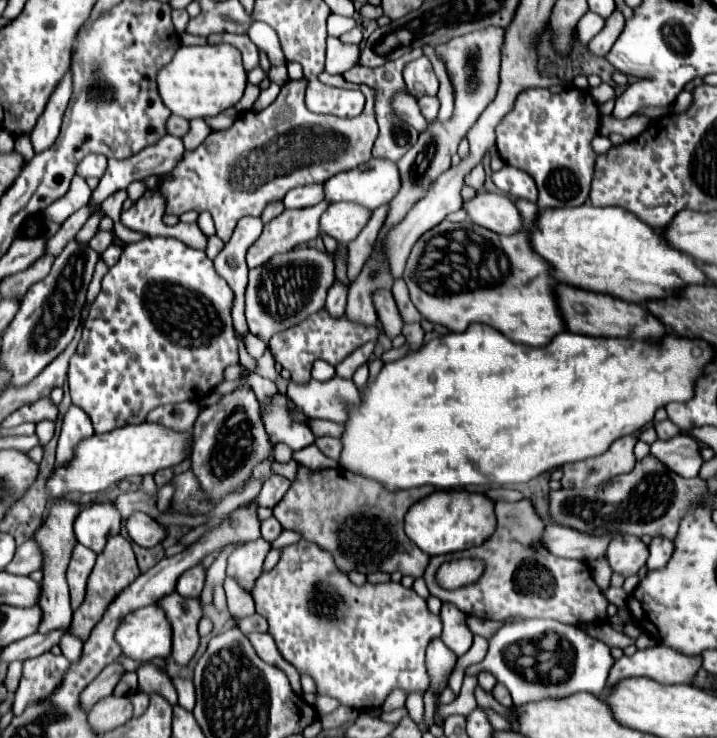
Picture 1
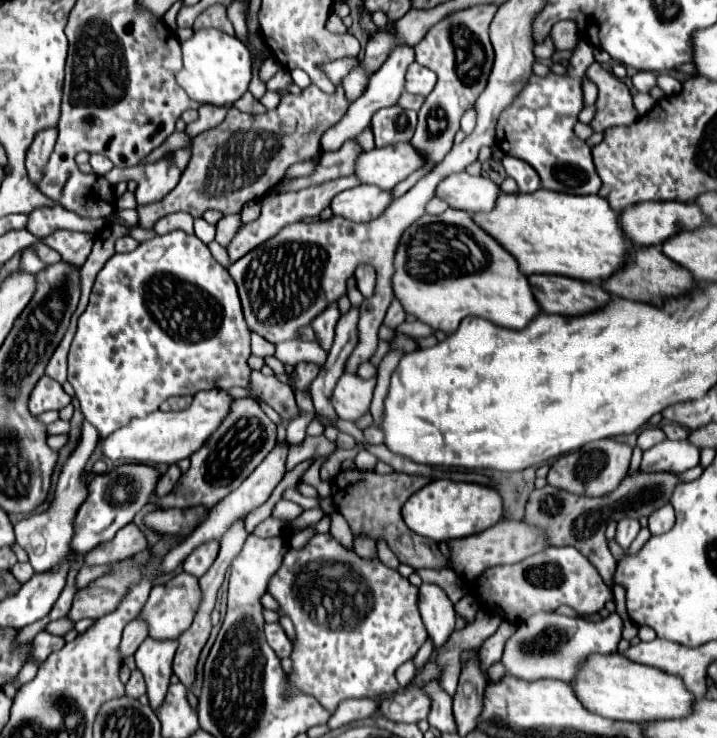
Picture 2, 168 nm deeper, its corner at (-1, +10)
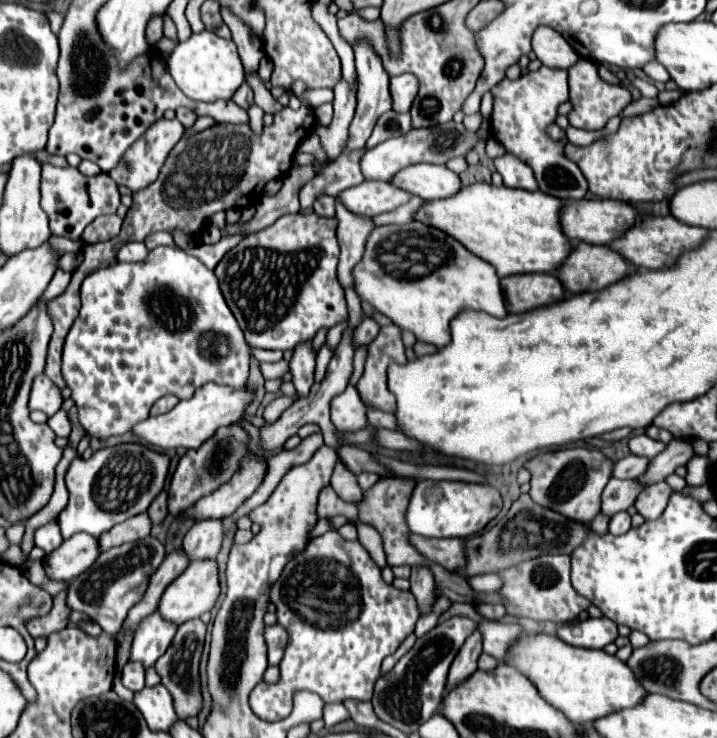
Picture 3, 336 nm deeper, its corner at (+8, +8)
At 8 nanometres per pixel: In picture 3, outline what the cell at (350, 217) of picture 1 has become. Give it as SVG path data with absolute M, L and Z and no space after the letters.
M364 180L362 184L348 188L338 194L338 200L354 214L358 216L370 216L374 218L376 214L396 210L398 206L406 204L410 200L410 194L406 190L396 188L394 184L386 182L368 182Z

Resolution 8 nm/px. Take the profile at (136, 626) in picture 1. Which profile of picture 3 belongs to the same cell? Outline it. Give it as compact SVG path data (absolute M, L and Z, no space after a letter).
M206 560L206 562L192 562L162 594L158 612L166 622L172 622L176 626L184 624L190 618L200 618L204 612L212 610L216 598L220 594L220 584L218 584L218 566L216 560Z

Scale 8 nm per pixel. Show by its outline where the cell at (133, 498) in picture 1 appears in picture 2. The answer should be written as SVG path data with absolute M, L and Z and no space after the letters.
M253 398L235 400L229 416L217 428L217 432L191 456L189 470L181 476L181 484L167 494L165 498L153 498L161 508L191 508L197 504L215 506L223 500L231 490L239 488L239 484L265 460L265 456L275 446L277 432L275 424L265 416L259 404Z

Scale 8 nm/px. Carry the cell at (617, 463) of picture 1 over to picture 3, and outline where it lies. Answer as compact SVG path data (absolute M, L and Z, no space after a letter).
M564 448L564 450L552 450L542 452L526 462L526 468L532 474L530 480L530 496L538 504L562 512L564 516L570 516L572 520L594 520L594 516L600 512L600 496L606 488L614 462L606 458L600 450L588 450L588 448Z

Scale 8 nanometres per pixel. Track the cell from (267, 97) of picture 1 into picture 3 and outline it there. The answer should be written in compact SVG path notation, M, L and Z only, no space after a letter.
M252 104L248 108L248 116L250 116L250 126L254 132L262 132L262 116L264 116L264 110L256 104Z

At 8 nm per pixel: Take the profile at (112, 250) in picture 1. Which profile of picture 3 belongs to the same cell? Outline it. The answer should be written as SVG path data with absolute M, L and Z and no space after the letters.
M126 242L118 250L118 260L120 262L138 262L138 260L144 260L146 252L148 248L144 246L144 242Z

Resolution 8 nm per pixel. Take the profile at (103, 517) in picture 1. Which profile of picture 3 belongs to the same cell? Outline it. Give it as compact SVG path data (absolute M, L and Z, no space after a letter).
M120 444L92 454L90 460L76 458L66 474L70 492L68 506L58 514L64 540L78 532L100 538L112 526L148 510L150 502L164 488L170 460L164 454L142 448L140 444Z

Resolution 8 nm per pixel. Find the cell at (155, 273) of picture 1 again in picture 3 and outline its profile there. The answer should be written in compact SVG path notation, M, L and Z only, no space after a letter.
M158 246L158 248L150 250L146 260L142 260L142 262L116 262L116 264L110 264L106 268L98 268L96 272L86 276L86 280L82 282L82 308L80 308L80 314L74 320L74 324L72 324L72 328L70 328L68 336L66 336L66 342L64 342L62 376L66 380L66 386L72 390L72 400L76 404L76 408L78 408L80 424L86 430L88 436L102 440L102 438L120 436L120 434L128 432L134 422L146 420L146 416L150 414L152 404L158 398L166 396L166 394L174 394L178 398L190 398L190 396L194 396L194 392L200 386L204 386L208 382L216 382L216 384L232 386L232 388L246 388L248 372L250 372L250 350L248 350L248 344L244 340L244 334L238 328L238 322L236 322L234 314L230 312L222 292L220 292L220 284L218 284L216 274L212 270L208 270L196 256L190 256L180 248Z

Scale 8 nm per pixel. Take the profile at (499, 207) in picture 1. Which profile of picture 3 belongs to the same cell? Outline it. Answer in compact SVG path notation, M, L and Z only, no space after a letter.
M414 164L404 168L398 176L394 176L392 184L424 198L426 202L450 198L462 190L462 180L456 172L434 164Z

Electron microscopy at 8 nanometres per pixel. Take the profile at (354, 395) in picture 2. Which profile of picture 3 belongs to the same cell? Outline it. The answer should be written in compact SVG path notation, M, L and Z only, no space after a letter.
M348 386L342 394L332 398L332 422L336 430L356 432L368 424L366 406L354 386Z

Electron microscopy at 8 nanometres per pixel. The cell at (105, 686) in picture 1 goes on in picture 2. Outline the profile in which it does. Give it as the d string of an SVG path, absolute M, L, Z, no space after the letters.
M139 616L135 620L131 620L131 624L125 626L123 630L123 640L121 640L121 656L133 656L135 650L139 648L139 644L147 638L147 626L143 626L143 622L139 622Z

